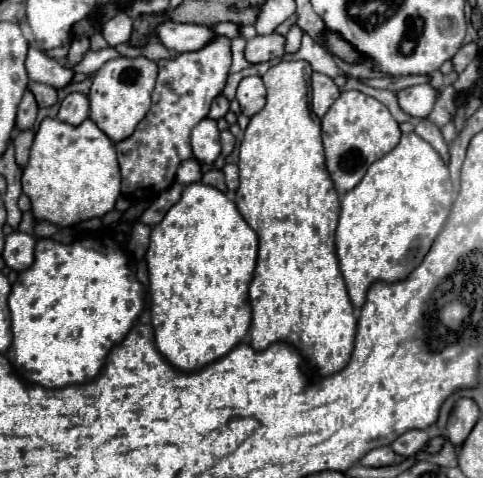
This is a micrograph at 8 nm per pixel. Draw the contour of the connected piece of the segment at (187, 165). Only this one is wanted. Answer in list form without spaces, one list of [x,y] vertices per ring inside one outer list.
[[[194,158],[182,162],[182,166],[180,166],[178,172],[176,172],[176,182],[182,184],[182,186],[192,184],[192,182],[200,182],[200,178],[202,178],[200,164],[198,164]]]

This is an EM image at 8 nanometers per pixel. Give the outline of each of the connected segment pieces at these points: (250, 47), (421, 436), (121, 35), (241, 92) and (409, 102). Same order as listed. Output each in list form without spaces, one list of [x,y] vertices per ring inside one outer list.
[[[278,34],[256,36],[246,42],[246,50],[244,50],[244,58],[250,64],[272,62],[276,58],[282,58],[282,54],[284,54],[284,36]]]
[[[408,430],[392,442],[392,450],[402,456],[414,456],[416,452],[420,452],[424,448],[424,444],[428,440],[430,440],[430,436],[426,430]]]
[[[118,12],[102,26],[102,36],[110,46],[126,44],[132,36],[132,20],[126,16],[126,12]]]
[[[248,76],[240,82],[238,86],[238,94],[236,94],[242,114],[244,116],[254,116],[262,110],[262,106],[266,104],[266,88],[260,76]]]
[[[418,84],[418,86],[410,86],[398,92],[398,106],[402,108],[402,112],[414,118],[428,118],[436,98],[438,98],[436,88],[428,84]]]

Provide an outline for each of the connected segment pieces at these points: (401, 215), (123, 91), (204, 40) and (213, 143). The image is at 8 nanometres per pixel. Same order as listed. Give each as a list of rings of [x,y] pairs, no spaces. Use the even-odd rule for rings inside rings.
[[[404,134],[400,144],[376,160],[362,182],[340,198],[340,222],[336,228],[336,254],[350,300],[360,308],[368,290],[378,280],[394,284],[414,272],[452,210],[454,192],[446,164],[418,134]]]
[[[138,56],[138,58],[114,58],[108,60],[92,78],[92,88],[88,94],[90,100],[90,120],[112,140],[122,142],[126,140],[138,126],[138,122],[146,116],[150,108],[150,94],[156,84],[156,62]]]
[[[174,20],[160,22],[154,28],[154,34],[160,44],[164,44],[168,50],[174,50],[178,54],[200,50],[204,44],[208,44],[214,38],[214,32],[204,25],[183,24]]]
[[[204,118],[192,130],[192,152],[200,164],[212,164],[220,154],[220,132],[216,128],[216,120]]]

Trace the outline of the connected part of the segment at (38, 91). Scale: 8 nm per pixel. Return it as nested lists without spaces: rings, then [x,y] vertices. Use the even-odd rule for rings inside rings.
[[[30,82],[28,86],[34,96],[36,96],[36,102],[40,108],[48,108],[48,106],[54,106],[58,102],[58,94],[56,94],[56,88],[52,86],[46,86],[46,84],[38,84],[38,82]]]

